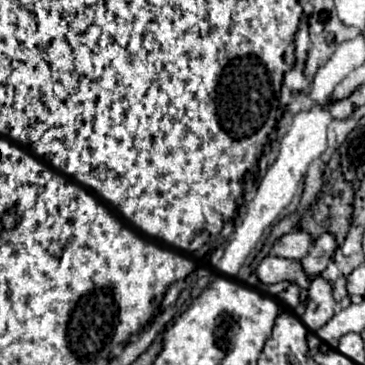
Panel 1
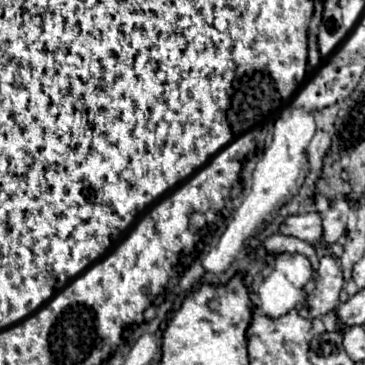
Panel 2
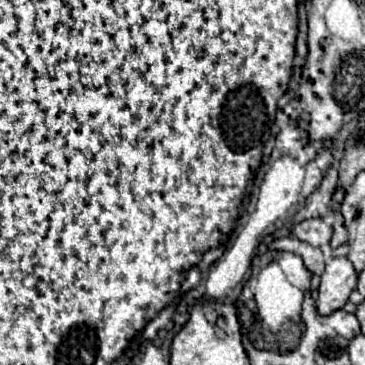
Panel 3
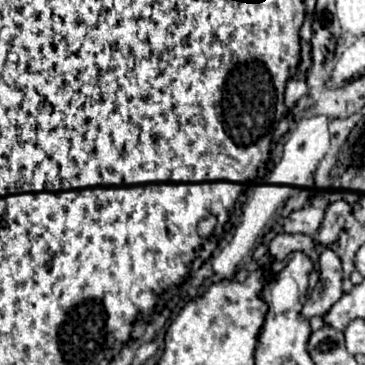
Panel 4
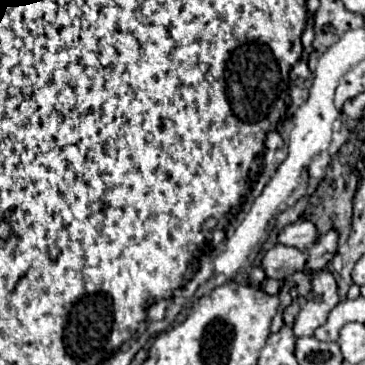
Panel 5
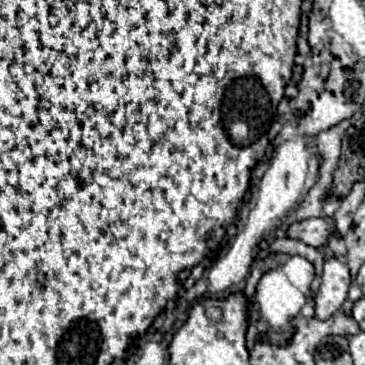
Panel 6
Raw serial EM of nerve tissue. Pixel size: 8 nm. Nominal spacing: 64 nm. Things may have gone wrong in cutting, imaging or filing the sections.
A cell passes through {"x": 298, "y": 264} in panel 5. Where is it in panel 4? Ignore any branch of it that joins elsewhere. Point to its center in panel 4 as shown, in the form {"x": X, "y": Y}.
{"x": 282, "y": 246}

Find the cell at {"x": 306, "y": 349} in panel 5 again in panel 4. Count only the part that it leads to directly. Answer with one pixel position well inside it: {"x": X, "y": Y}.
{"x": 328, "y": 348}

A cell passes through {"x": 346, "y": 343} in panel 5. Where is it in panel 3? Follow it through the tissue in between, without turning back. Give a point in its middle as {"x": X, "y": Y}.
{"x": 363, "y": 355}

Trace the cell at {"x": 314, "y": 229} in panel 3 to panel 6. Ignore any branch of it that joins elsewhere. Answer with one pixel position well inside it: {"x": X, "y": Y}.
{"x": 315, "y": 232}

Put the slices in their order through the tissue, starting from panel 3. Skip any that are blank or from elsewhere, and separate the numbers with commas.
3, 6, 2, 4, 1, 5

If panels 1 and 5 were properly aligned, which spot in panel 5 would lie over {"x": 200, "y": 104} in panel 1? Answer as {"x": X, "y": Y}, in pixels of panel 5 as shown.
{"x": 207, "y": 94}

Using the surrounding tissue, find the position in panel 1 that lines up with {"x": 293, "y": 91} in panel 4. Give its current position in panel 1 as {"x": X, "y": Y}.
{"x": 288, "y": 91}

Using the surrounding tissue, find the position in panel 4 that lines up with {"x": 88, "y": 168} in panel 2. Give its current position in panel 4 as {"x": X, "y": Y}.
{"x": 79, "y": 167}

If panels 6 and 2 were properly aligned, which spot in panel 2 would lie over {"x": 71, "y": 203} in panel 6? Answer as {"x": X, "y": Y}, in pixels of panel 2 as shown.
{"x": 79, "y": 212}

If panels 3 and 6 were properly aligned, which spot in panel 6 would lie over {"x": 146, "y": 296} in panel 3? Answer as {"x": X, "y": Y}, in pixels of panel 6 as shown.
{"x": 146, "y": 296}

